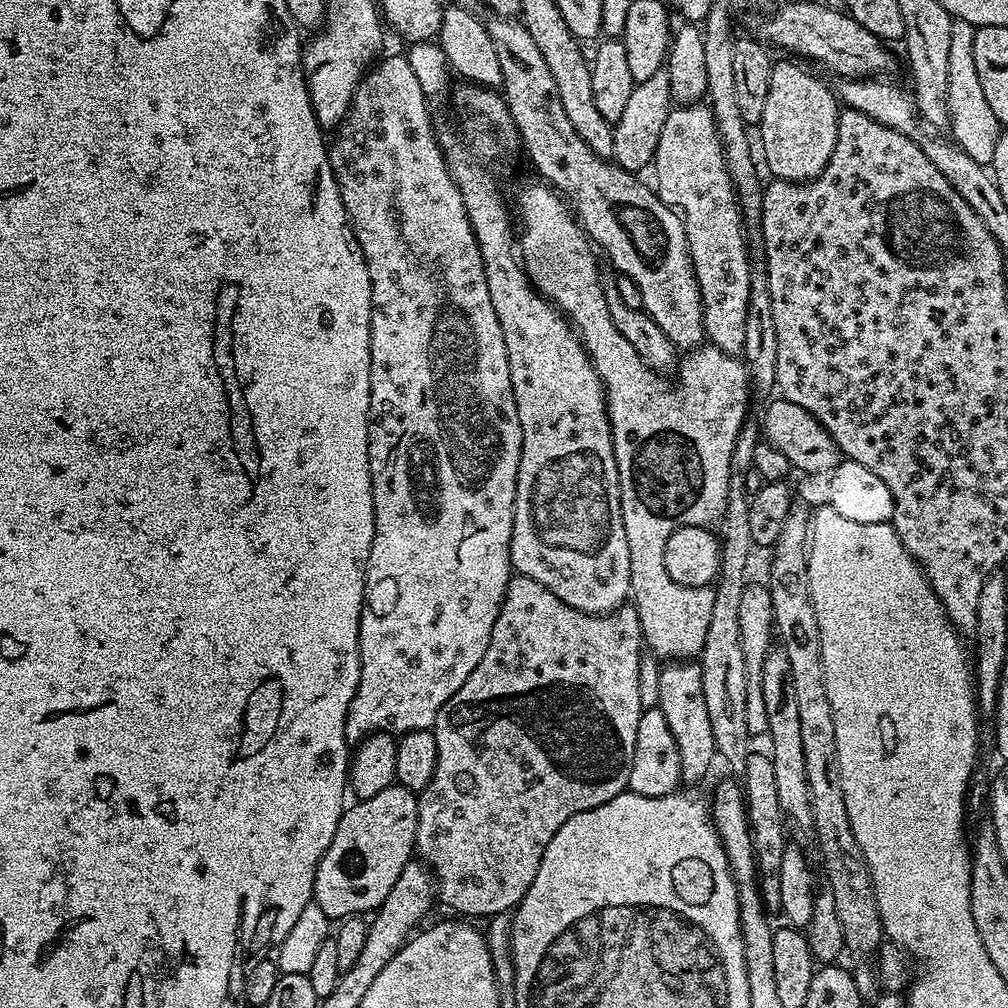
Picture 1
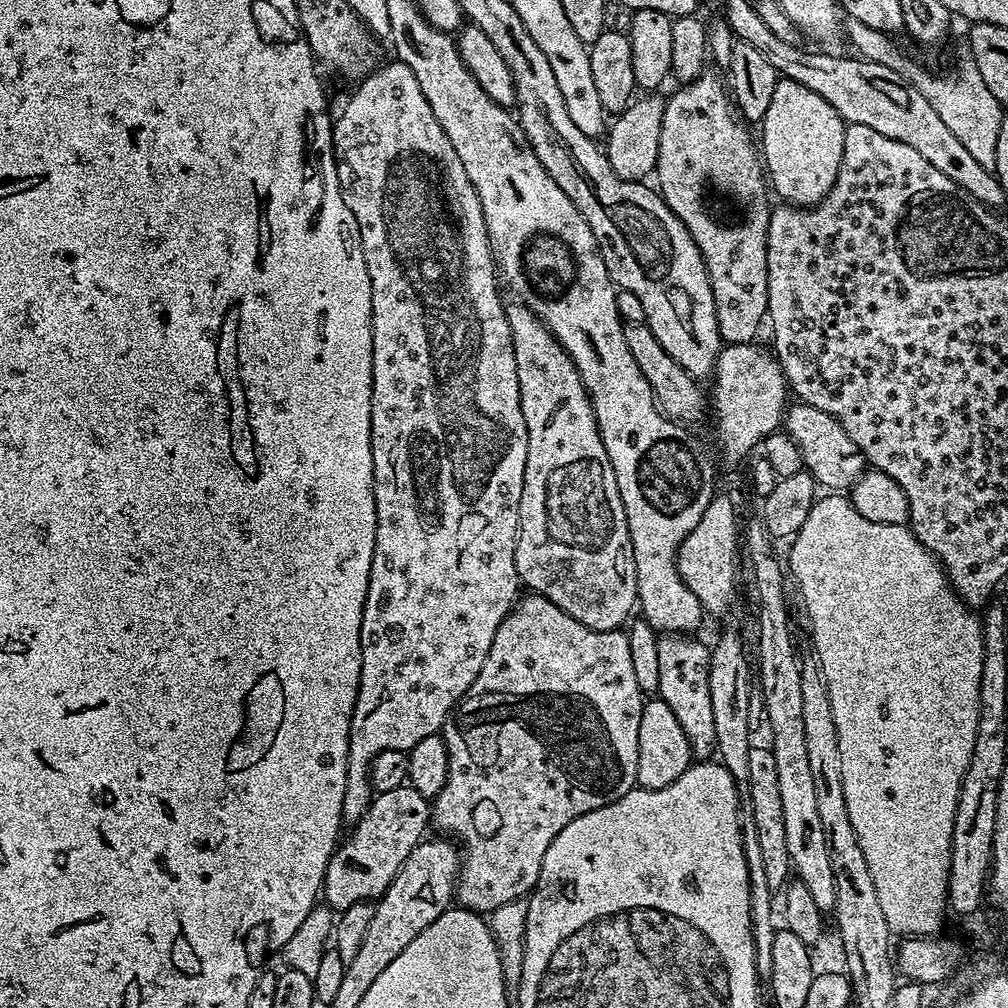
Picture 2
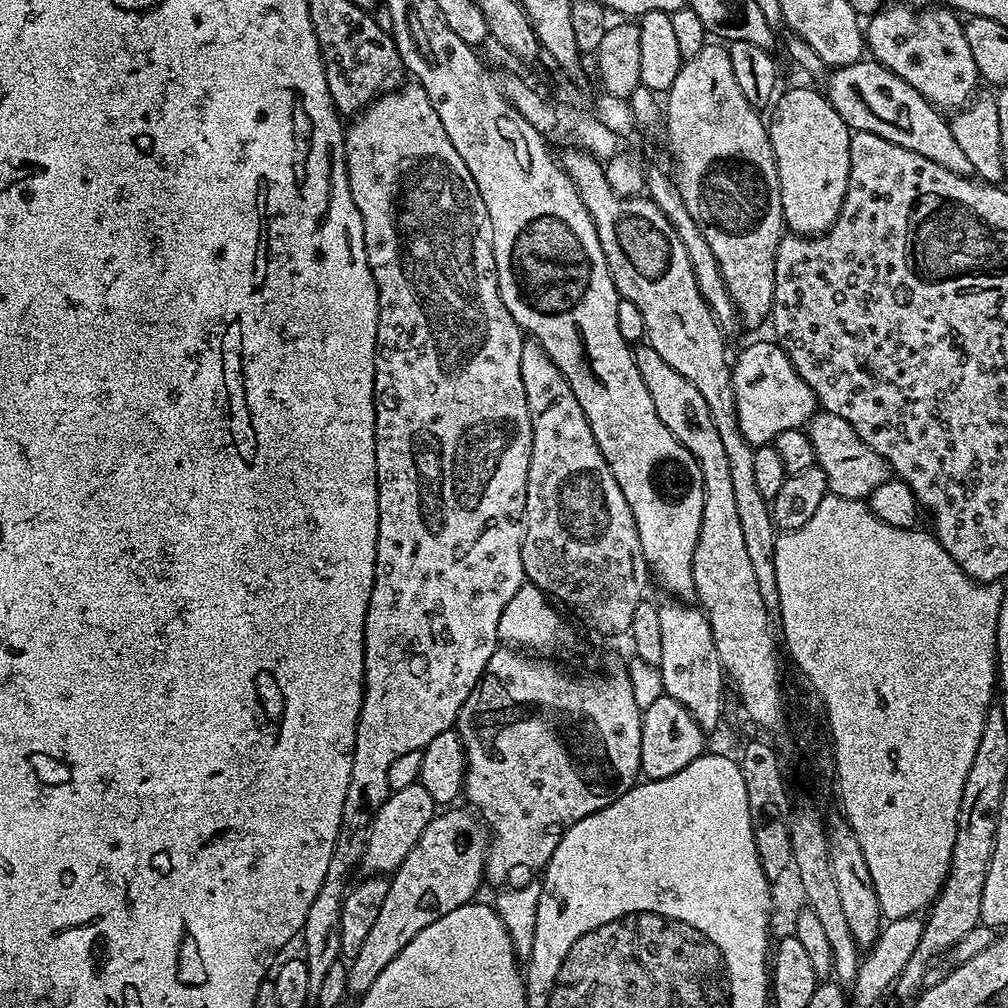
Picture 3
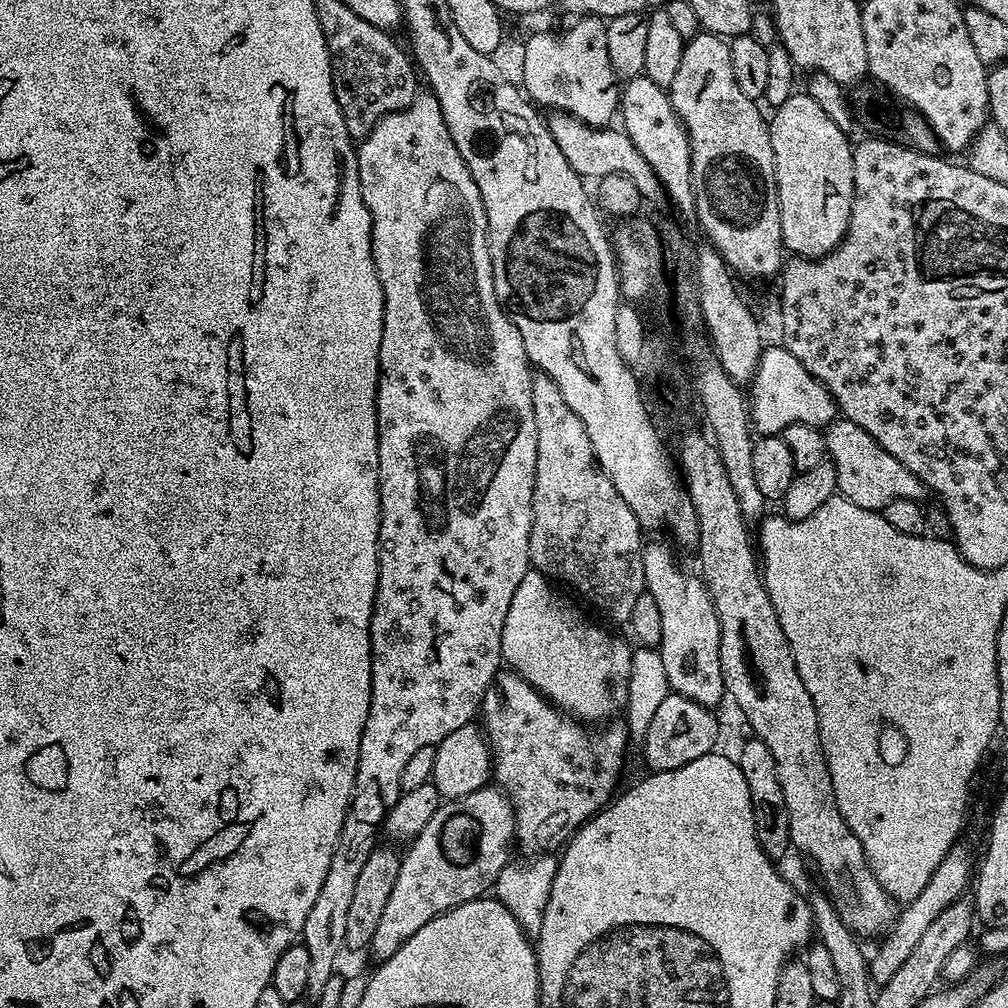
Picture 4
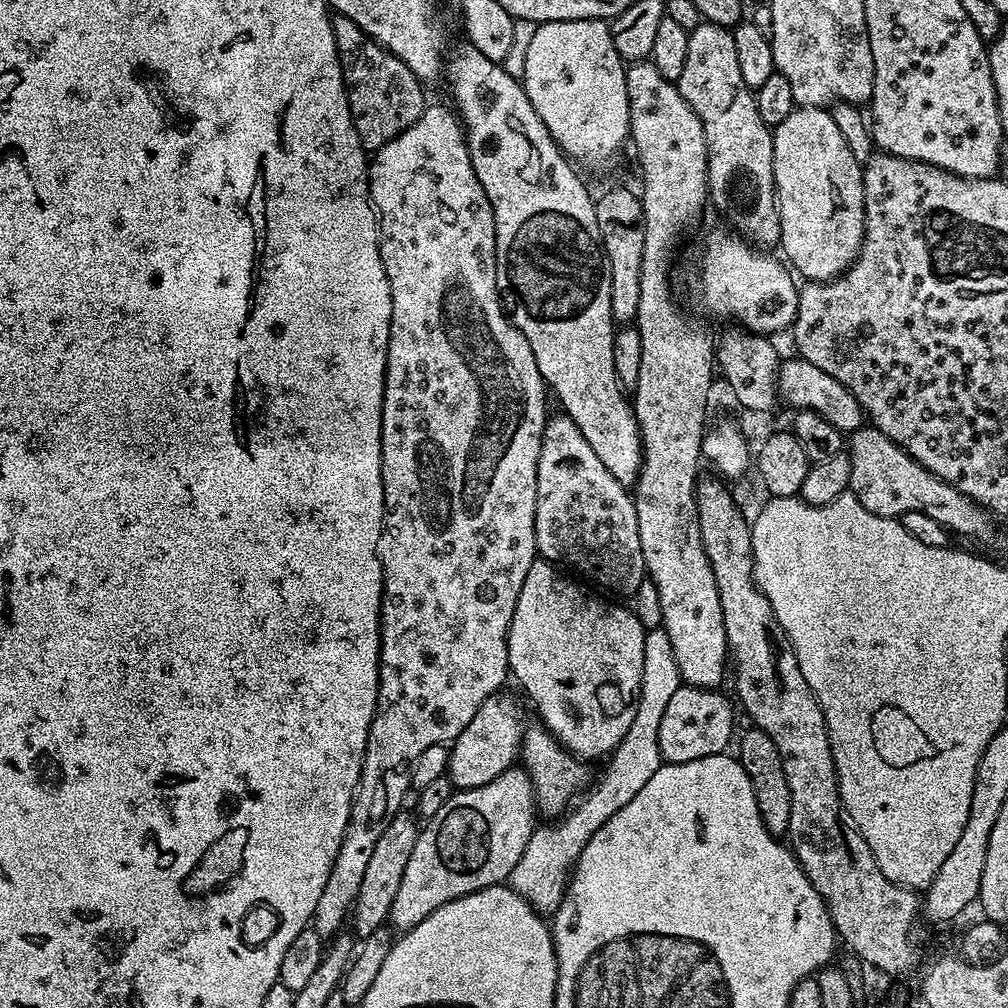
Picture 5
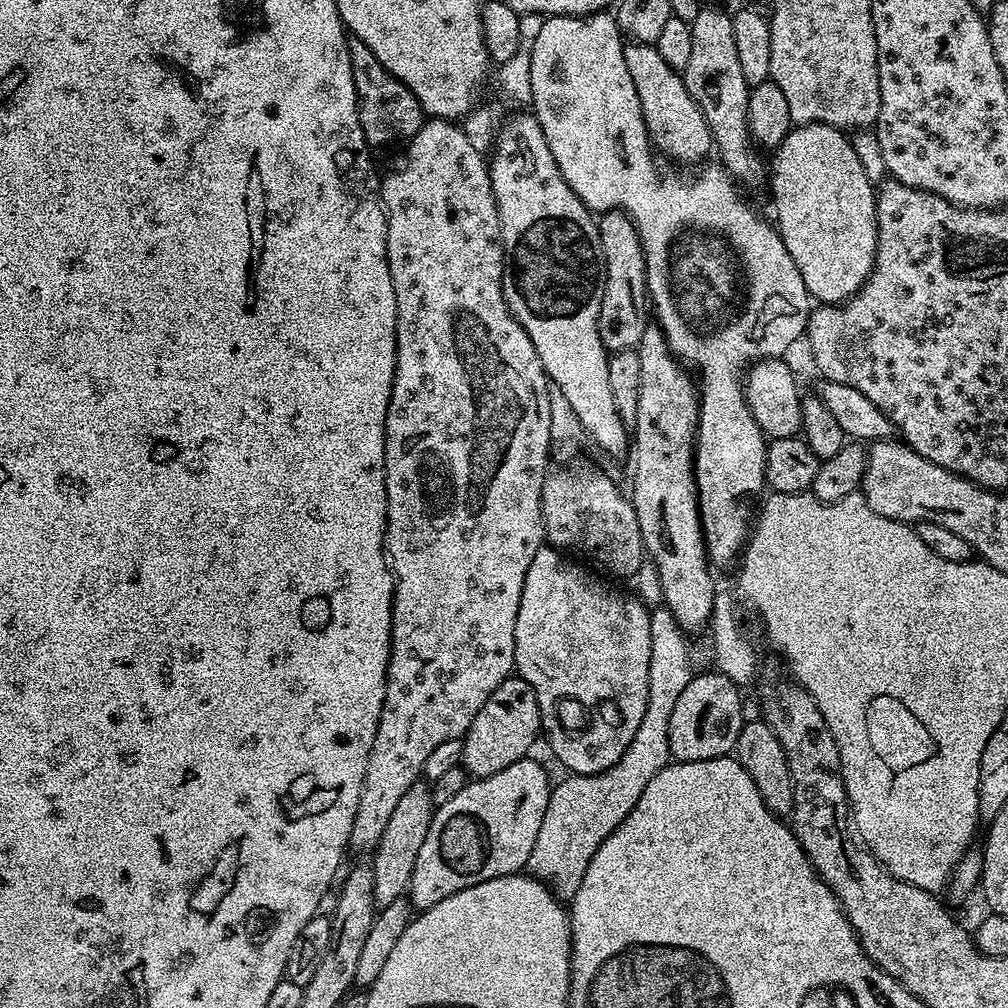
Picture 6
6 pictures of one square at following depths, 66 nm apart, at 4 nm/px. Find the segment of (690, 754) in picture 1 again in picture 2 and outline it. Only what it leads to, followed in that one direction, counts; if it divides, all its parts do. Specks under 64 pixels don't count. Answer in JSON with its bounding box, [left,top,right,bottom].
[658,634,717,762]

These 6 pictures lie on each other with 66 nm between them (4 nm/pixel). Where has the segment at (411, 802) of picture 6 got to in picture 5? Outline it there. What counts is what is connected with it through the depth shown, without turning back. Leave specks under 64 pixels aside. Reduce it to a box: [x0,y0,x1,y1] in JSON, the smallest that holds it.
[350,810,420,939]

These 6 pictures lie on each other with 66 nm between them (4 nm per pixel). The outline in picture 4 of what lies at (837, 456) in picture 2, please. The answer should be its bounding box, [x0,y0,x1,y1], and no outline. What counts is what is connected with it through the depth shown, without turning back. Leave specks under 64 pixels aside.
[824,418,926,512]

